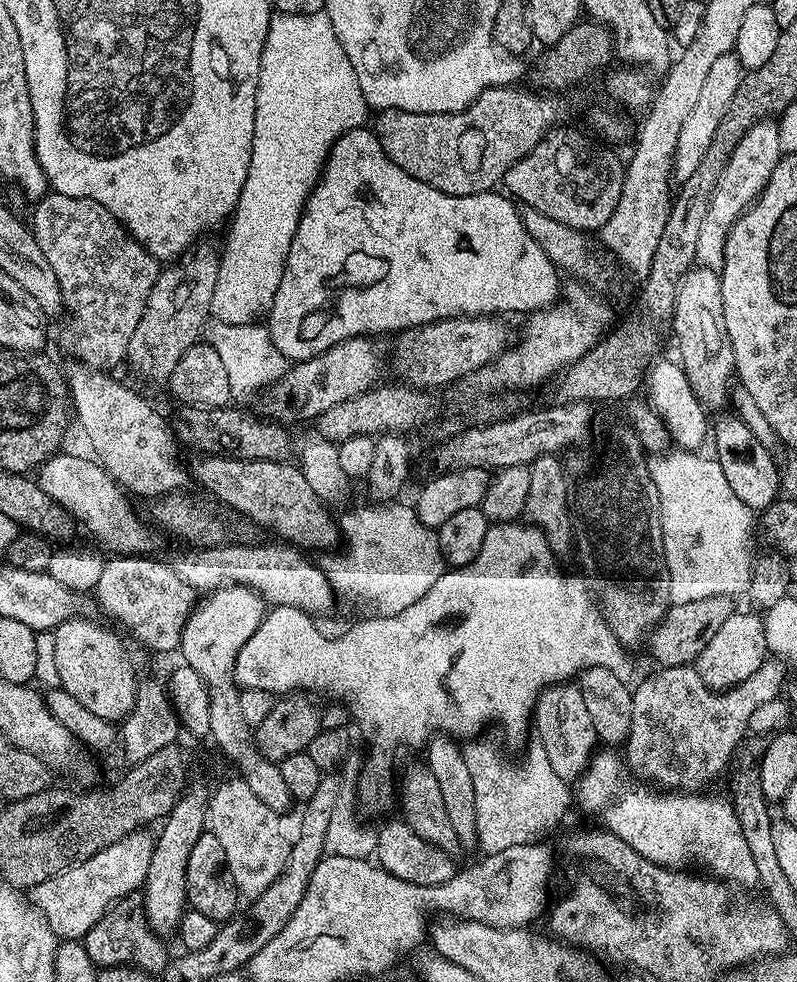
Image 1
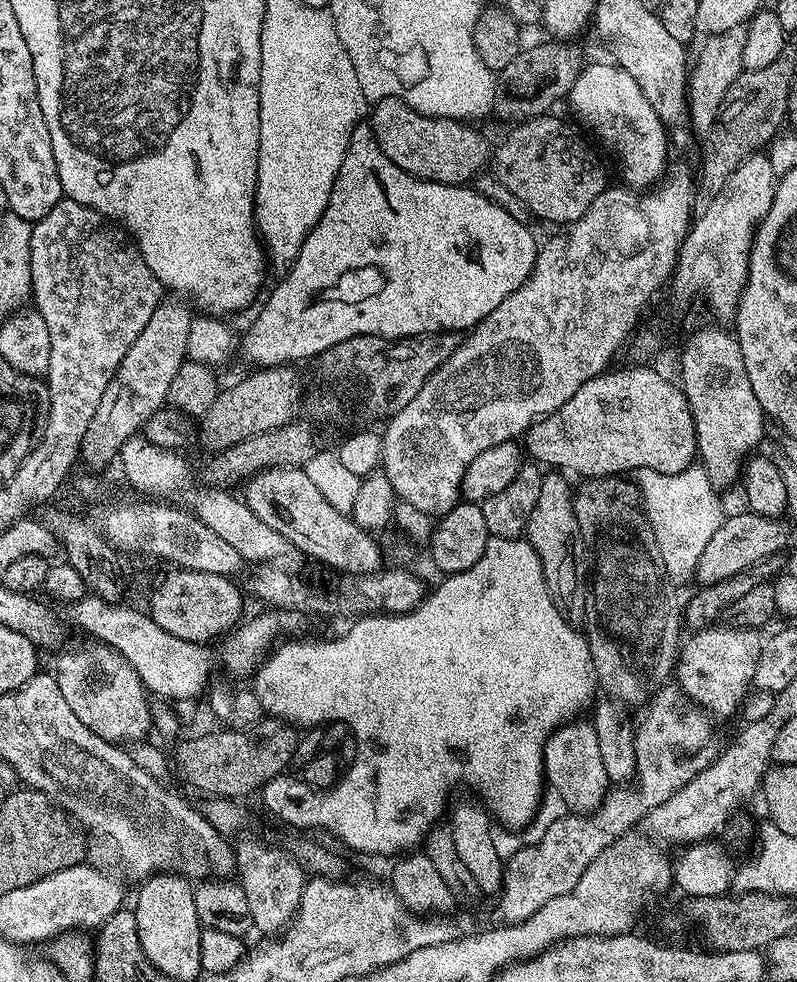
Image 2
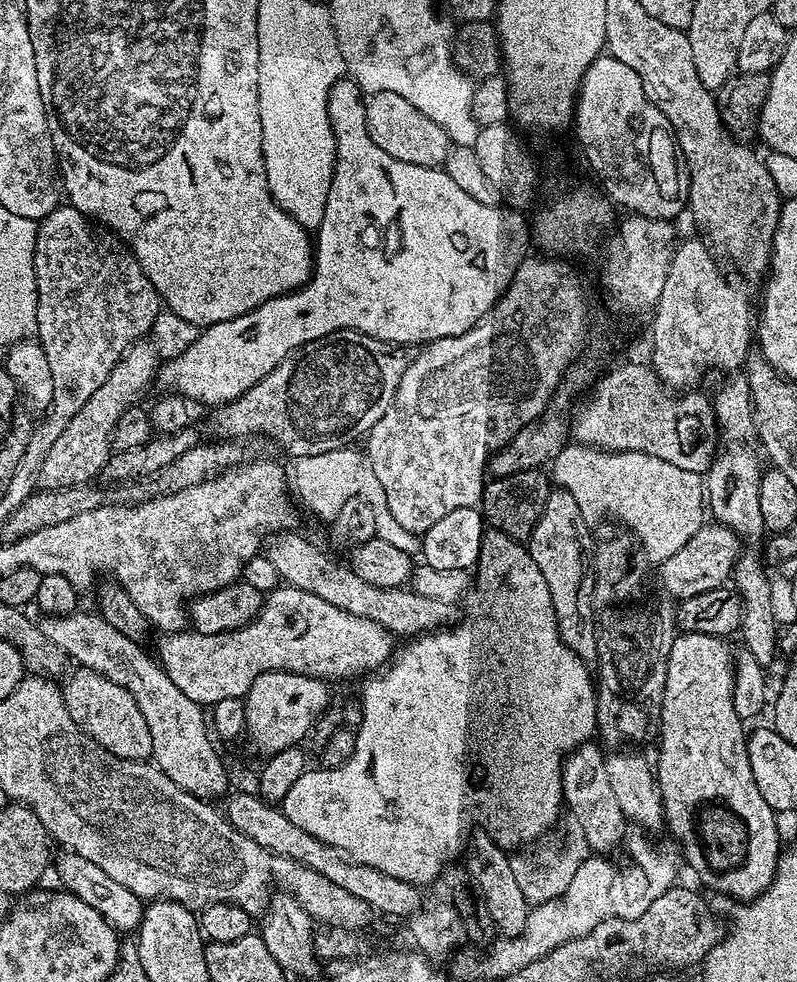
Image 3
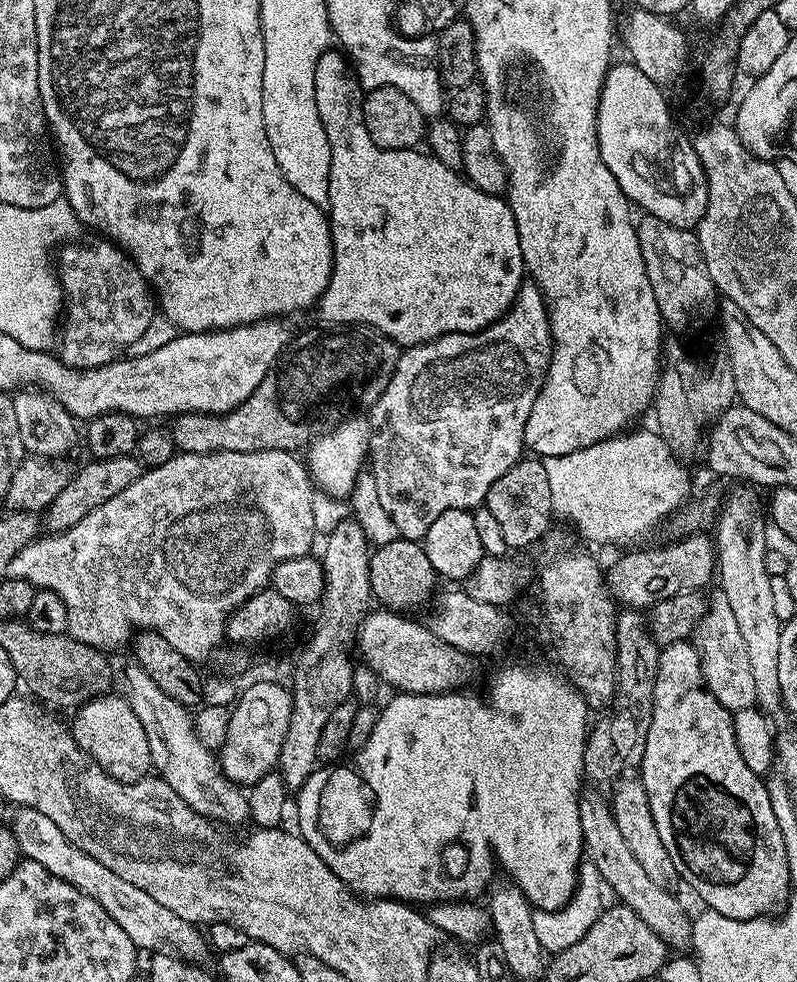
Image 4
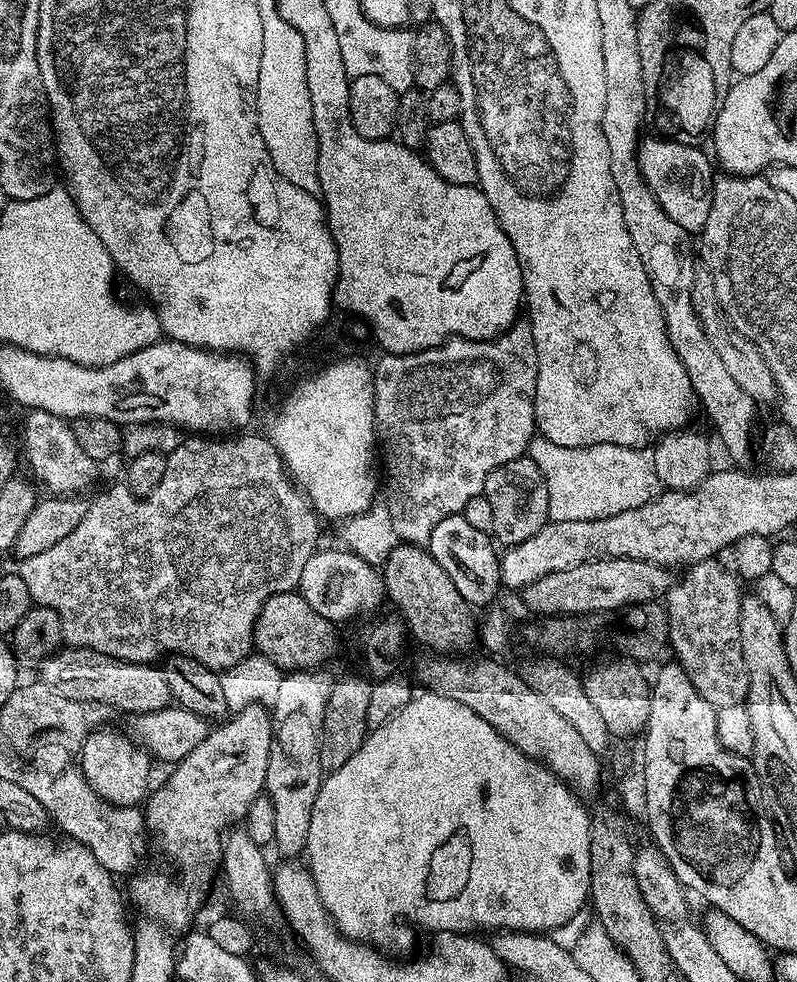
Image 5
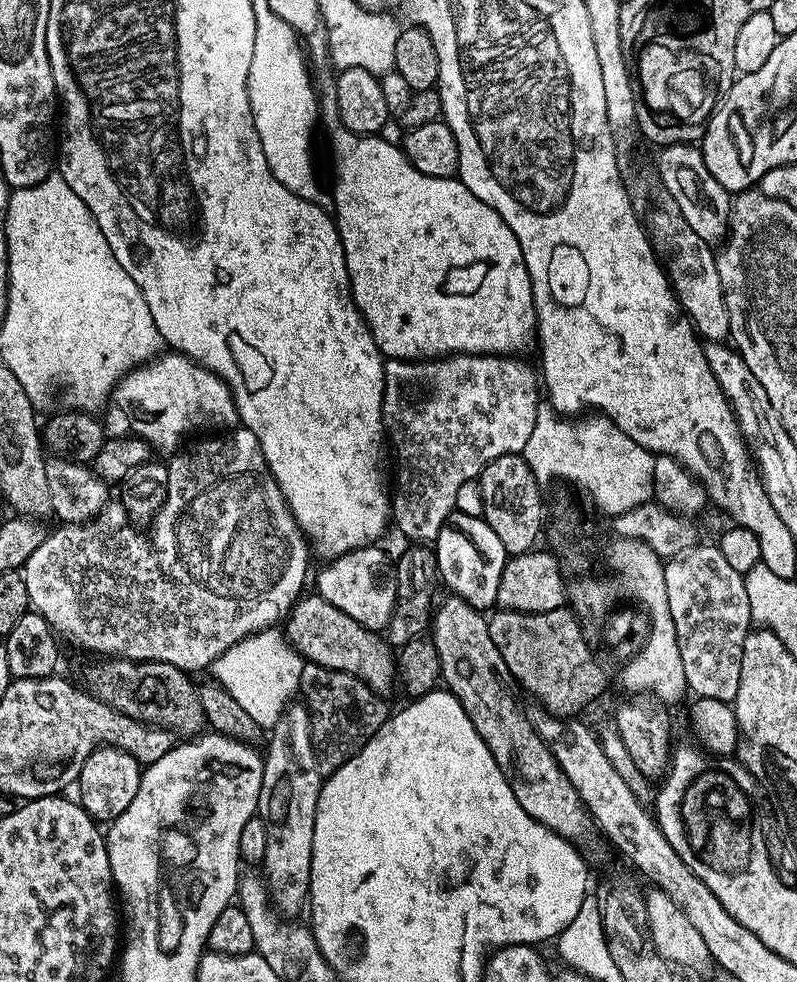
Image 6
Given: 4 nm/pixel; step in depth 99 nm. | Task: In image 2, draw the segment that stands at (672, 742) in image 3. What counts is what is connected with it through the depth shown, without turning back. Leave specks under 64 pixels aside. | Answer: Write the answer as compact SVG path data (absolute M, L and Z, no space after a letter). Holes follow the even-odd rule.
M716 627L693 631L689 640L687 637L683 641L674 669L674 680L693 704L700 705L709 716L720 721L741 711L753 687L762 636L755 628Z

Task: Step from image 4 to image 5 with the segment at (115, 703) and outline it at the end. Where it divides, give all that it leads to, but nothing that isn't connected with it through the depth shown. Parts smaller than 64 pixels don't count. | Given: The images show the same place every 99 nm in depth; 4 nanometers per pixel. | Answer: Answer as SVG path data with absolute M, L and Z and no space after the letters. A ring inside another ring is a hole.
M105 726L88 735L78 753L78 767L86 782L90 782L92 789L106 802L123 808L135 808L149 795L148 783L152 780L154 760L127 732L115 732L114 729Z

